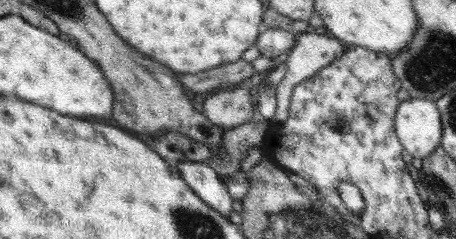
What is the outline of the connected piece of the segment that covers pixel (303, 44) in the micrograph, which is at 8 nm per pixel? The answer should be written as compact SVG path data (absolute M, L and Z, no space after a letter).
M315 32L298 35L295 46L289 50L286 73L276 86L276 112L272 123L288 118L292 90L296 84L316 75L317 72L337 60L344 52L340 40Z

